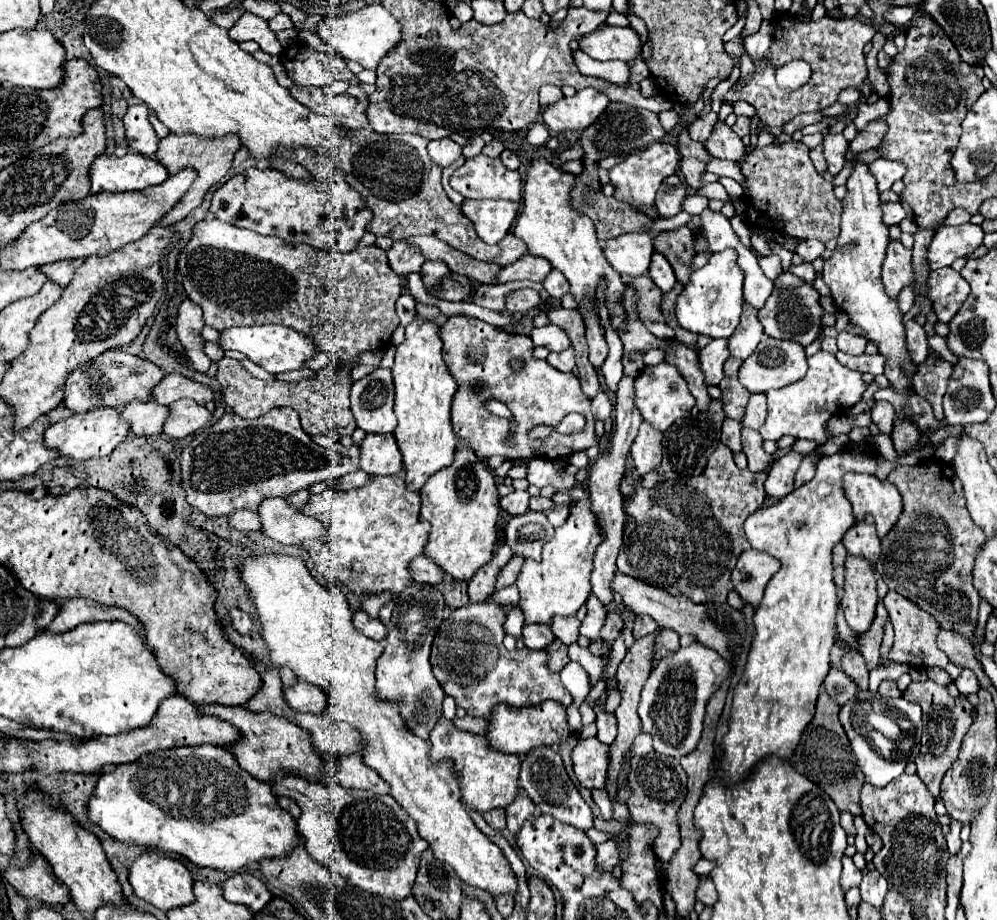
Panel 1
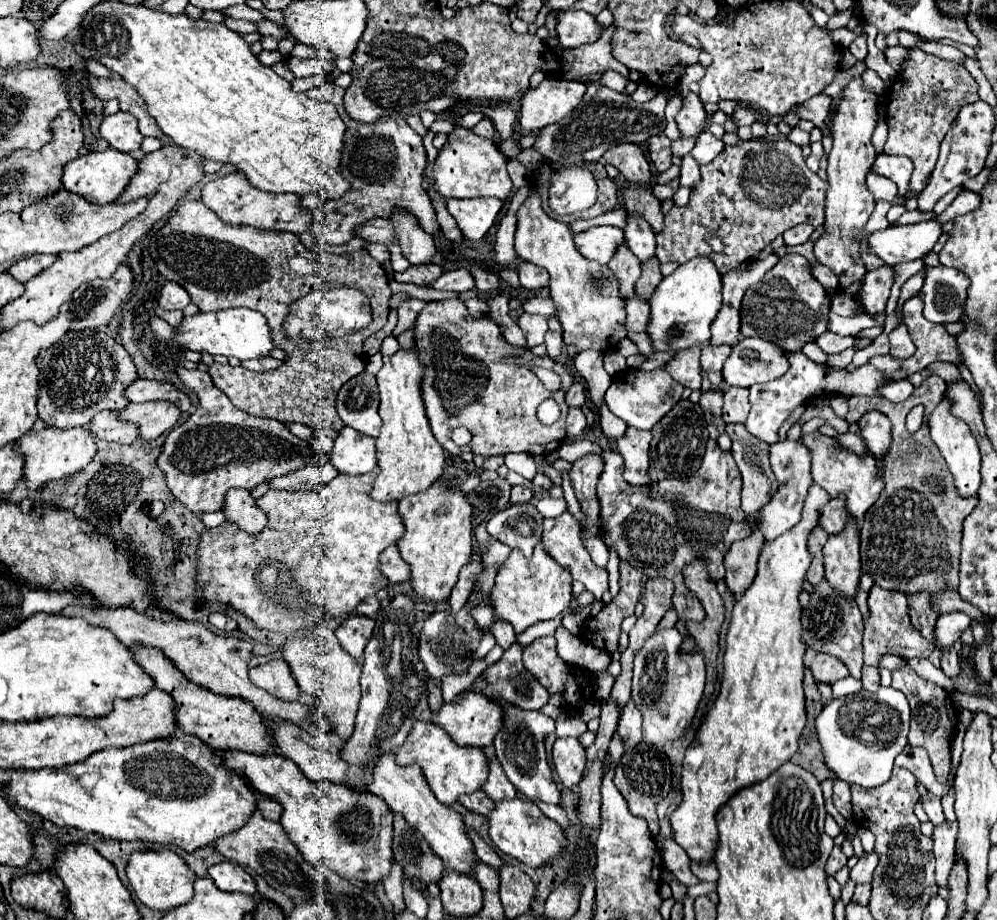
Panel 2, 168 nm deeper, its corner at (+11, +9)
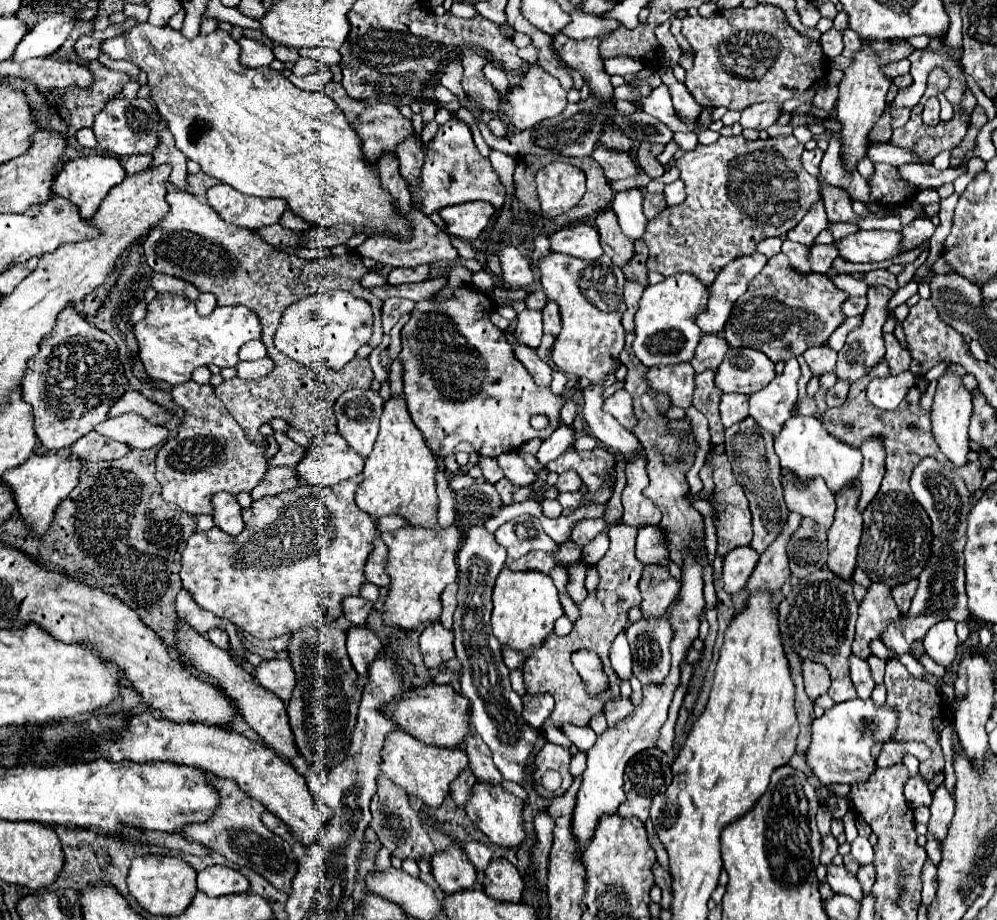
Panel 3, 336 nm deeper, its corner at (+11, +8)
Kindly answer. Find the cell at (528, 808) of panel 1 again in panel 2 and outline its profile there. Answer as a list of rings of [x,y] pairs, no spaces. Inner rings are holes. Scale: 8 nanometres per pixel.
[[[496,757],[488,759],[488,779],[482,787],[482,791],[492,799],[492,801],[500,801],[500,799],[514,799],[518,793],[514,789],[514,785],[508,781],[508,777],[504,775],[500,763]]]

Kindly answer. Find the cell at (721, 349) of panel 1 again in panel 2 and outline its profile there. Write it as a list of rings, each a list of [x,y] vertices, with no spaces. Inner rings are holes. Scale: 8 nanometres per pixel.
[[[690,347],[688,351],[676,353],[664,367],[674,381],[688,389],[700,389],[700,347]]]

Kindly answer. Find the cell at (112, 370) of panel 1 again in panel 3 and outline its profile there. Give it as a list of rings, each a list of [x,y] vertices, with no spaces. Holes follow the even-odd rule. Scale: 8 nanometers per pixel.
[[[74,306],[60,312],[56,328],[40,342],[40,352],[28,360],[22,380],[24,400],[34,408],[34,430],[48,450],[72,446],[78,438],[108,420],[112,404],[130,388],[124,366],[118,360],[116,342],[90,322]]]

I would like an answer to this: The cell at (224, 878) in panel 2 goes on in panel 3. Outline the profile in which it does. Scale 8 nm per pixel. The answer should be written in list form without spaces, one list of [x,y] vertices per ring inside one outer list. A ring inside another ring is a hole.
[[[208,866],[198,874],[198,890],[208,896],[224,896],[224,894],[242,894],[250,890],[250,882],[244,874],[228,868],[228,866]]]

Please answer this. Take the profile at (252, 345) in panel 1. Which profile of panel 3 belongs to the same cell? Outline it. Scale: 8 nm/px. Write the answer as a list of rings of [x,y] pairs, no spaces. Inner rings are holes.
[[[158,294],[148,306],[146,318],[134,326],[134,332],[140,344],[140,360],[144,362],[148,376],[168,384],[182,384],[190,380],[192,370],[198,366],[236,366],[242,344],[258,340],[262,336],[262,324],[256,312],[246,306],[218,306],[210,316],[198,316],[194,302],[188,298]]]

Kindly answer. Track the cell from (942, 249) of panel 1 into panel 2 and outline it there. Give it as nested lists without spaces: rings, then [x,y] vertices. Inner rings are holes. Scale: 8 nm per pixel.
[[[936,219],[916,225],[890,225],[868,237],[868,249],[888,265],[898,265],[930,253],[940,235],[942,225]]]

